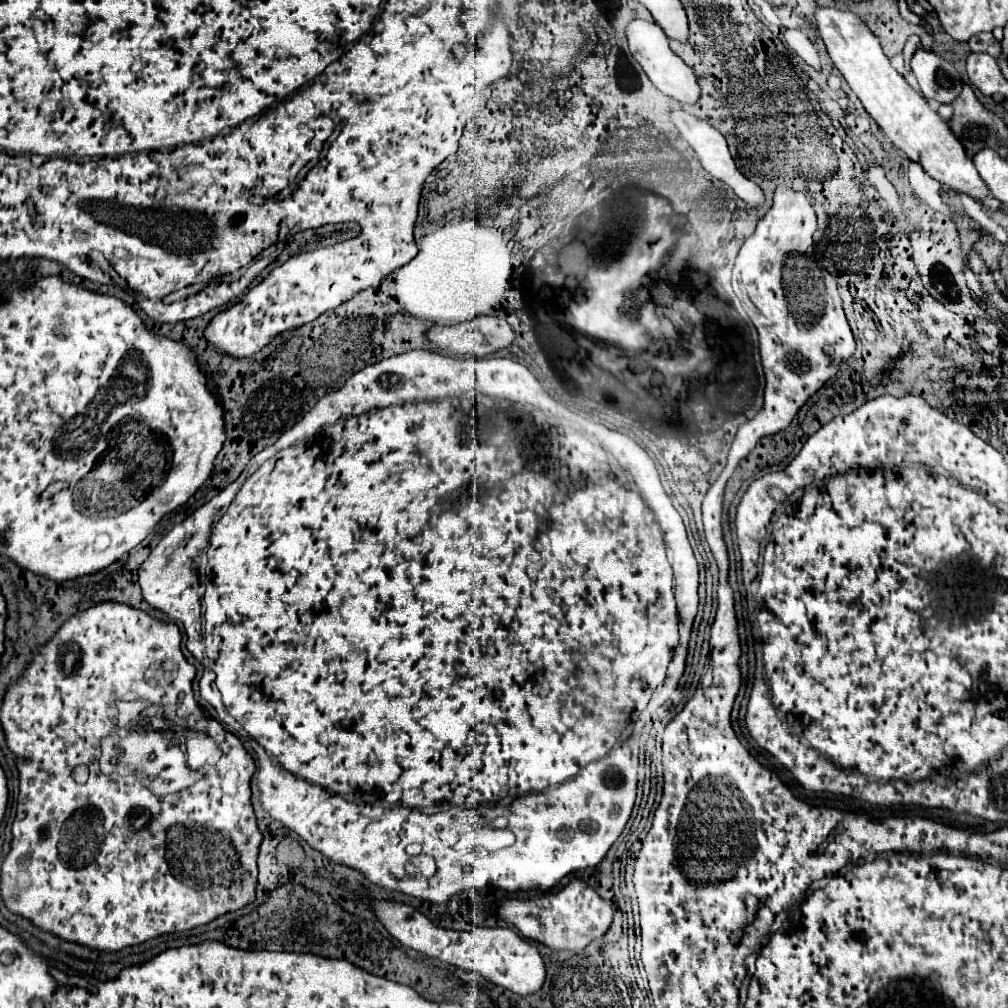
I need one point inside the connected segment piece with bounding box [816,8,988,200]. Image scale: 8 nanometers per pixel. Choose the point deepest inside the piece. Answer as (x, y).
(903, 115)

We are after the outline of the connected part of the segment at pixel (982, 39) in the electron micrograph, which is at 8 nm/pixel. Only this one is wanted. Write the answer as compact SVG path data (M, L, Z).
M988 32L988 34L976 34L968 40L968 46L972 52L986 52L990 56L1000 56L1000 42Z

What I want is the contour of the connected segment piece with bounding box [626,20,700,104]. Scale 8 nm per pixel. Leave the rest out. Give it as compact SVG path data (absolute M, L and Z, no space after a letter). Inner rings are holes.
M634 20L626 28L630 52L634 54L636 62L644 68L652 84L658 86L660 92L664 92L670 98L676 98L680 104L696 104L700 100L700 86L696 82L696 74L670 50L668 38L664 38L664 32L660 26L644 22L644 20Z

